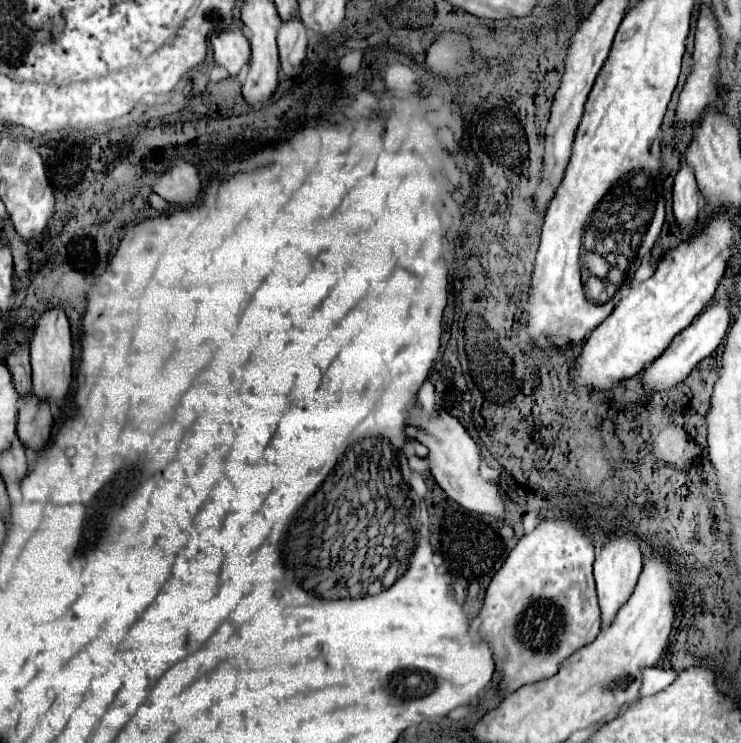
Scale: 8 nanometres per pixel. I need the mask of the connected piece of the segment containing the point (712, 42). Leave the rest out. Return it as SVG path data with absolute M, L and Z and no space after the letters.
M702 5L700 9L700 19L698 19L698 27L696 27L696 39L694 39L694 67L690 77L686 79L686 85L680 93L680 101L678 101L678 109L676 109L676 117L684 123L690 125L694 119L698 119L698 115L702 115L702 111L714 103L716 99L716 75L718 75L718 55L720 55L720 35L718 35L718 23L714 19L712 7Z

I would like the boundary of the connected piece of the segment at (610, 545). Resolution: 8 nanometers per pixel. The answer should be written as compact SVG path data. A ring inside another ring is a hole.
M614 535L604 543L604 547L600 549L594 561L594 579L596 579L598 603L602 611L602 627L608 627L614 621L618 607L622 607L622 603L630 597L630 591L634 589L640 571L642 571L642 551L640 551L640 543L634 537Z

